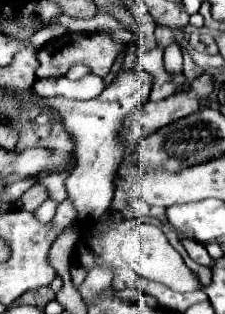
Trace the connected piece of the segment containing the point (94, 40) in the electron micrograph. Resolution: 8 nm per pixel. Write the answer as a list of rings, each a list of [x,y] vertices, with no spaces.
[[[66,33],[54,41],[48,41],[36,55],[40,61],[40,67],[36,69],[36,77],[38,79],[56,79],[56,77],[64,77],[68,73],[68,69],[74,63],[84,63],[88,65],[98,77],[106,77],[114,65],[114,61],[118,59],[118,55],[124,51],[124,43],[114,41],[110,35],[106,33]]]

